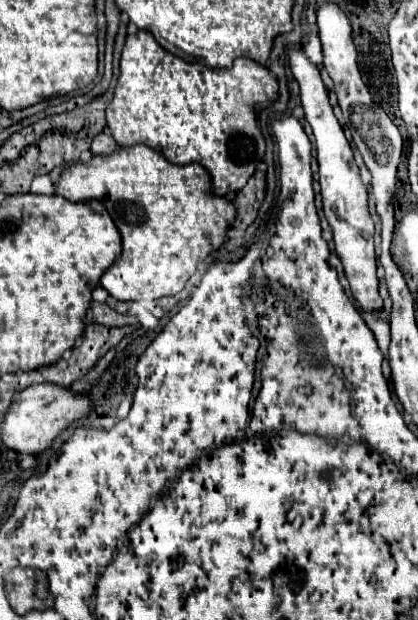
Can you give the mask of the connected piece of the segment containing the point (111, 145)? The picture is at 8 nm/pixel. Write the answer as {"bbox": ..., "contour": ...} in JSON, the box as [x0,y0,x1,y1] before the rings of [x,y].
{"bbox":[91,132,119,154],"contour":[[[101,132],[99,136],[95,136],[95,140],[93,140],[93,144],[91,144],[91,152],[93,154],[111,154],[111,152],[115,152],[119,146],[117,146],[117,142],[113,140],[113,136],[111,134],[105,134],[105,132]]]}

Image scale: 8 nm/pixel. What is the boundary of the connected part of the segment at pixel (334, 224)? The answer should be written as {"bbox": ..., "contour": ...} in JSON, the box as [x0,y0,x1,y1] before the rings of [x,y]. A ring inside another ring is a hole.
{"bbox":[289,48,383,312],"contour":[[[289,48],[289,64],[291,64],[291,72],[295,80],[301,86],[301,106],[305,110],[305,118],[311,124],[313,134],[315,134],[323,212],[333,230],[337,256],[343,262],[351,292],[359,300],[361,310],[381,312],[383,300],[379,296],[379,280],[375,276],[377,260],[375,260],[375,242],[373,242],[373,220],[367,208],[367,188],[359,176],[359,168],[355,164],[351,146],[333,114],[329,96],[327,96],[327,90],[323,86],[317,66],[303,54],[301,48]]]}

